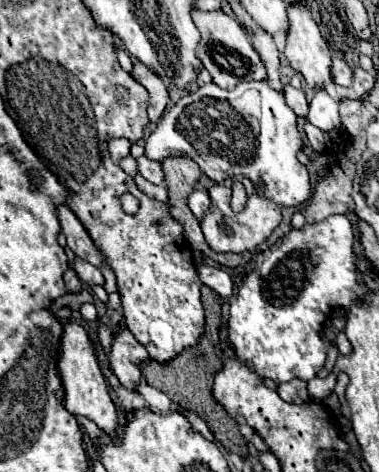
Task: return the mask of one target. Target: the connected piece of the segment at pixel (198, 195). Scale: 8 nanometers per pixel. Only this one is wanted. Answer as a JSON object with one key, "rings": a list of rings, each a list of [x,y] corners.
{"rings":[[[195,190],[195,192],[189,196],[189,208],[191,208],[191,212],[201,220],[201,218],[209,212],[209,208],[211,208],[211,198],[209,198],[209,194],[207,194],[205,190]]]}

